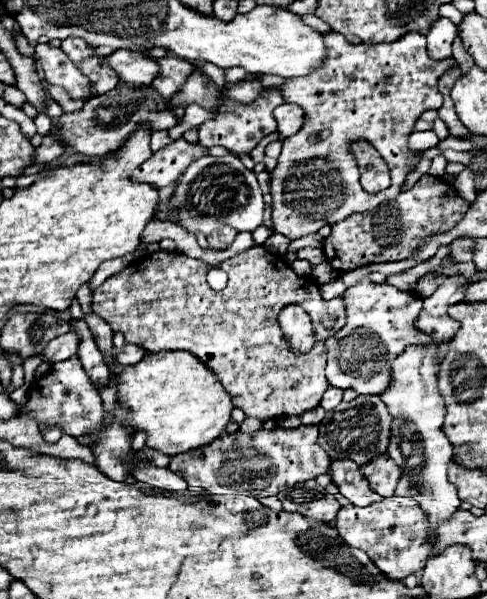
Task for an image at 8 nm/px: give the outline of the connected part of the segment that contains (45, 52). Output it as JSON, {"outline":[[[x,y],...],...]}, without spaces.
{"outline":[[[36,45],[36,57],[50,85],[64,87],[72,99],[88,99],[92,95],[92,85],[88,77],[72,63],[72,59],[60,47]]]}

